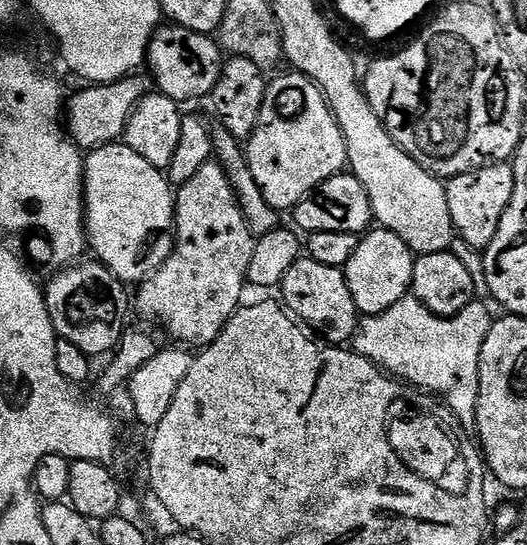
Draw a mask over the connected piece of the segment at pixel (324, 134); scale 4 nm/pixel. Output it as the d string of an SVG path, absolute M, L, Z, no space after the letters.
M290 75L279 76L268 83L265 102L259 115L259 125L245 144L248 170L257 181L257 186L261 186L265 202L280 210L294 209L295 204L304 200L318 184L339 175L347 168L345 138L341 134L341 126L337 126L337 118L333 118L323 92L308 76Z

